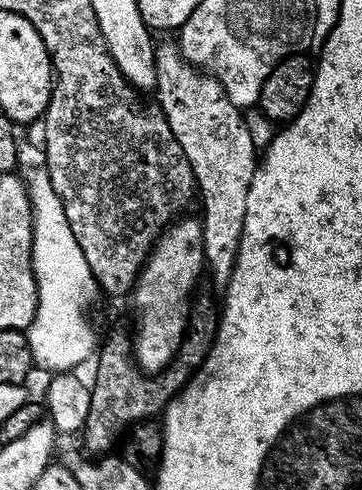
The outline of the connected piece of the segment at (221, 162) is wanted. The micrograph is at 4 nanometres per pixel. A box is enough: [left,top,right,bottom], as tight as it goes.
[154,44,257,287]

